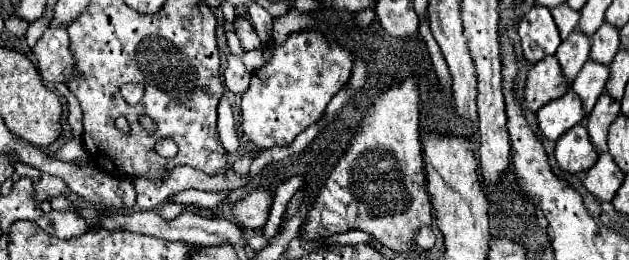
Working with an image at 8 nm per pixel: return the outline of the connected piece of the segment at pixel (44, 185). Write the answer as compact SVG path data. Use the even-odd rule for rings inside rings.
M43 175L41 181L35 183L33 187L35 187L35 195L37 195L39 203L49 201L51 197L69 193L69 187L65 185L65 181L61 177L55 177L55 175Z

